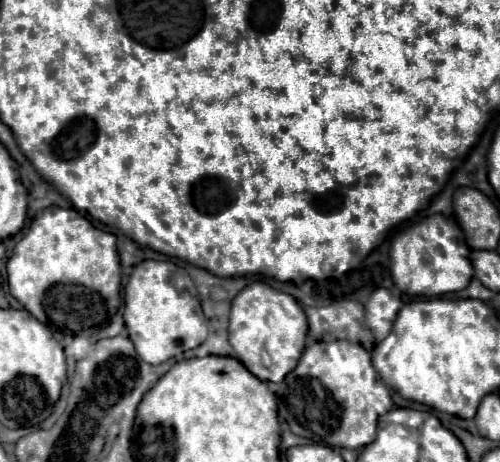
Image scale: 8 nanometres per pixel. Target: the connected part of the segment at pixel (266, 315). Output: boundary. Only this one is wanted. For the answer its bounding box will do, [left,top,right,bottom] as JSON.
[229,282,307,382]

